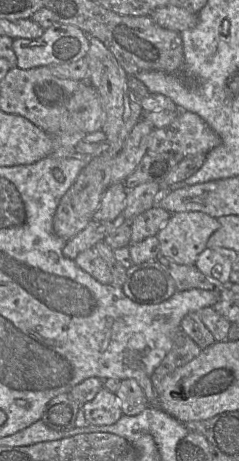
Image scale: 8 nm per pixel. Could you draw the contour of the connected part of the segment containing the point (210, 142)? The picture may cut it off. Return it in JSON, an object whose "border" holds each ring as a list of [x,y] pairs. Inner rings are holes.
{"border":[[[180,111],[171,124],[153,129],[147,153],[173,152],[186,158],[200,153],[207,154],[221,142],[221,137],[198,114]]]}

